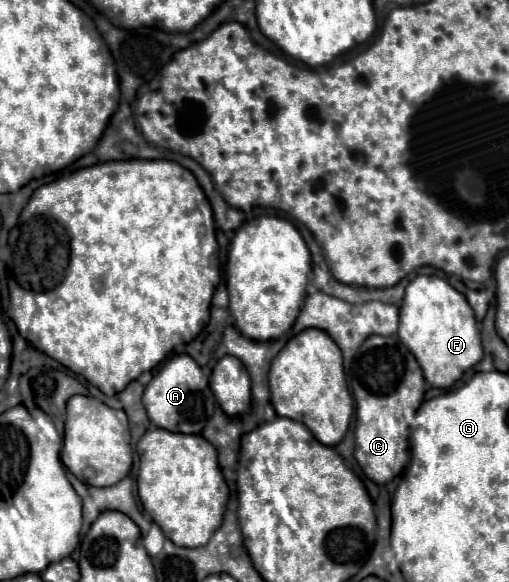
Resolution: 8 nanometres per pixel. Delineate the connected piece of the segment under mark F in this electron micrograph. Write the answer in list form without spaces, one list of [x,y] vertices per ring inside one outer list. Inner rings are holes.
[[[419,275],[407,285],[399,309],[399,339],[415,355],[425,381],[439,389],[453,387],[483,357],[481,333],[471,305],[445,279],[435,275]]]

